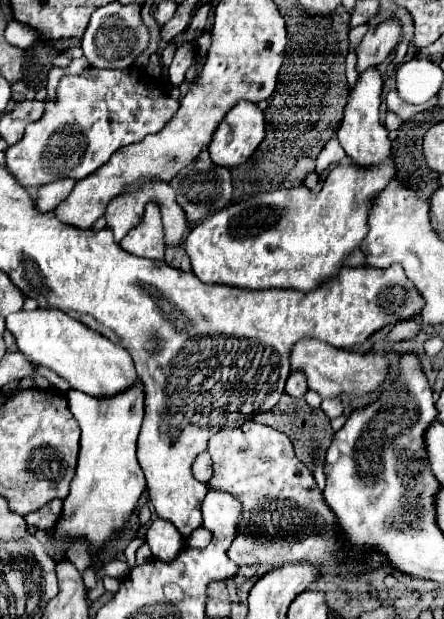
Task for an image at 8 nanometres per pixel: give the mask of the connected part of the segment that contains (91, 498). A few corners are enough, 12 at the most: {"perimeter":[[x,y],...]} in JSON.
{"perimeter":[[143,385],[71,389],[81,453],[53,543],[117,539],[141,493]]}

